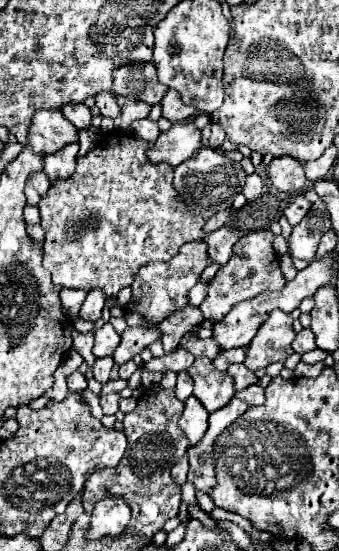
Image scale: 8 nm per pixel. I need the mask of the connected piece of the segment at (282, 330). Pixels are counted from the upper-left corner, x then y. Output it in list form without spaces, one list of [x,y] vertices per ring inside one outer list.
[[[286,314],[270,316],[266,324],[258,330],[256,338],[248,346],[246,354],[246,368],[260,370],[272,362],[284,362],[294,350],[292,340],[296,332],[292,328],[292,318]]]

